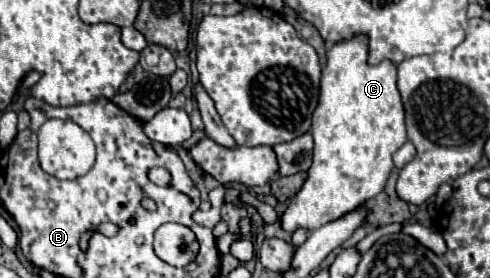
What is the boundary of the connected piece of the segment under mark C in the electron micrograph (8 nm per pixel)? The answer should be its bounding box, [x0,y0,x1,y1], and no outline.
[279,37,407,233]

